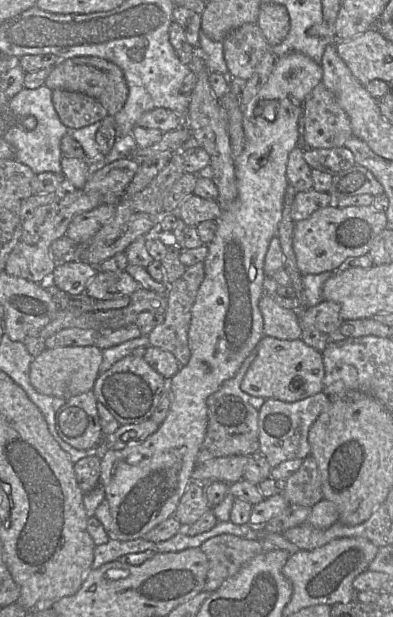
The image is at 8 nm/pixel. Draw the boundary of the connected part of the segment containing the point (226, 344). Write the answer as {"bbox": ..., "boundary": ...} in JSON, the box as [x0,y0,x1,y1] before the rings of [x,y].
{"bbox":[100,51,323,541],"boundary":[[[295,51],[290,52],[282,57],[277,57],[274,68],[267,80],[267,82],[260,89],[259,93],[251,100],[250,103],[244,108],[243,115],[243,125],[245,130],[245,146],[242,153],[235,160],[235,176],[236,176],[236,185],[238,194],[236,199],[231,203],[229,208],[221,211],[219,218],[216,222],[216,231],[213,240],[207,245],[208,246],[208,254],[206,259],[204,260],[204,269],[205,269],[205,277],[199,288],[199,291],[196,296],[196,300],[192,307],[192,317],[190,322],[190,328],[188,332],[188,345],[190,349],[190,359],[189,362],[181,367],[179,371],[168,381],[168,393],[170,398],[170,407],[168,410],[168,414],[164,421],[159,425],[157,431],[146,438],[139,444],[133,444],[131,446],[127,446],[121,450],[109,449],[101,458],[101,475],[100,475],[100,483],[103,486],[105,492],[105,499],[109,502],[110,513],[112,516],[112,523],[109,530],[110,539],[117,539],[122,541],[130,541],[139,538],[143,538],[143,536],[149,532],[151,529],[156,527],[161,522],[170,518],[174,515],[178,503],[186,491],[187,486],[190,482],[192,482],[191,475],[196,466],[197,455],[202,447],[204,442],[207,425],[208,425],[208,406],[207,399],[208,397],[216,392],[224,382],[233,378],[240,367],[242,366],[245,359],[253,352],[260,340],[265,336],[264,335],[264,320],[262,313],[259,308],[259,302],[262,296],[264,295],[263,283],[265,279],[264,273],[264,262],[266,253],[268,251],[268,247],[270,241],[277,234],[277,229],[279,222],[282,219],[282,211],[284,205],[284,197],[286,194],[286,190],[289,186],[286,169],[289,153],[298,145],[299,139],[299,121],[303,113],[303,102],[305,98],[310,94],[310,92],[322,82],[323,71],[320,64],[314,61],[309,56],[303,54],[302,52]]]}

